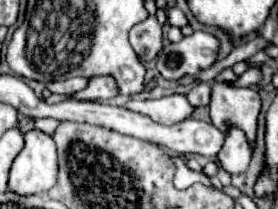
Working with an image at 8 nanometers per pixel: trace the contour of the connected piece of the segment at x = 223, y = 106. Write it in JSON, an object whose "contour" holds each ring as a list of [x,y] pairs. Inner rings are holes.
{"contour":[[[213,81],[211,85],[211,121],[225,133],[225,123],[241,127],[255,145],[257,117],[261,111],[259,93],[251,87],[235,87],[231,81]]]}

